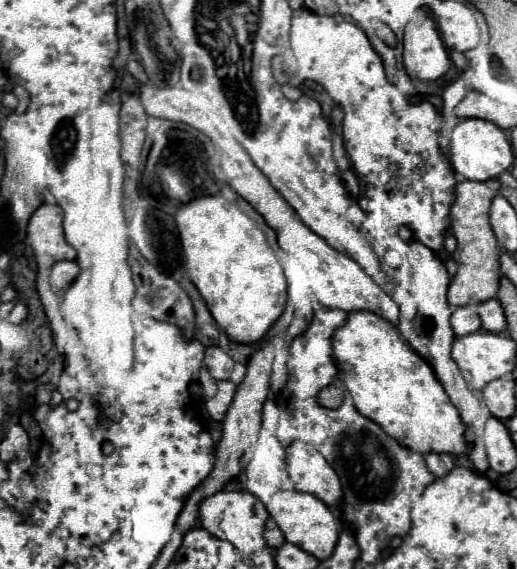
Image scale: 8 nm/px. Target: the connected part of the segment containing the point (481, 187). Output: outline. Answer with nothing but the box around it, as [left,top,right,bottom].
[447,180,499,306]

